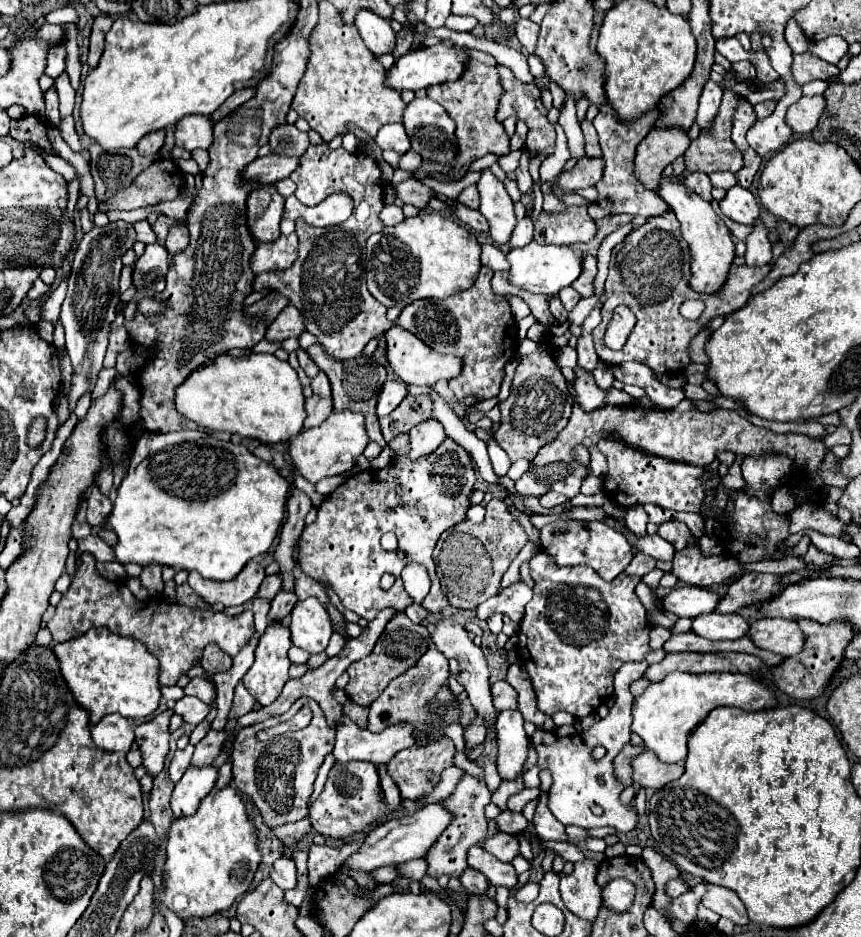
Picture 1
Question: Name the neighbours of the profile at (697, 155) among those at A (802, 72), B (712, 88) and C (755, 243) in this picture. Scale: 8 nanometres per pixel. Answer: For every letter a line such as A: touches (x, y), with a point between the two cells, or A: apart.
A: apart
B: touches (715, 116)
C: apart

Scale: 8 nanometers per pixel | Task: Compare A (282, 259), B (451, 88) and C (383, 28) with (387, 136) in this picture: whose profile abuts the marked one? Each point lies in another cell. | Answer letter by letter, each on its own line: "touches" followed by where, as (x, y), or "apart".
A: apart
B: apart
C: apart

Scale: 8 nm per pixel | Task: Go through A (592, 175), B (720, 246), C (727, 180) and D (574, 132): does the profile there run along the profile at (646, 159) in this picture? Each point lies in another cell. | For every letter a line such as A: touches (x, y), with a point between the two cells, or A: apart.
A: apart
B: touches (660, 183)
C: apart
D: apart

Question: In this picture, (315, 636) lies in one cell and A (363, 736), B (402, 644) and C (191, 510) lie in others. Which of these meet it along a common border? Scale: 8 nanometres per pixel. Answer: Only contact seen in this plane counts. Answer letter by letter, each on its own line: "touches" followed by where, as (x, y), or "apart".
A: apart
B: apart
C: apart

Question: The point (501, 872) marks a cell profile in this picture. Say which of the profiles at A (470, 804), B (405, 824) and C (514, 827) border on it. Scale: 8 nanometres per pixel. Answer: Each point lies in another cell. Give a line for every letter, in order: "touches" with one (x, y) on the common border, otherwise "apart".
A: touches (468, 851)
B: apart
C: apart

